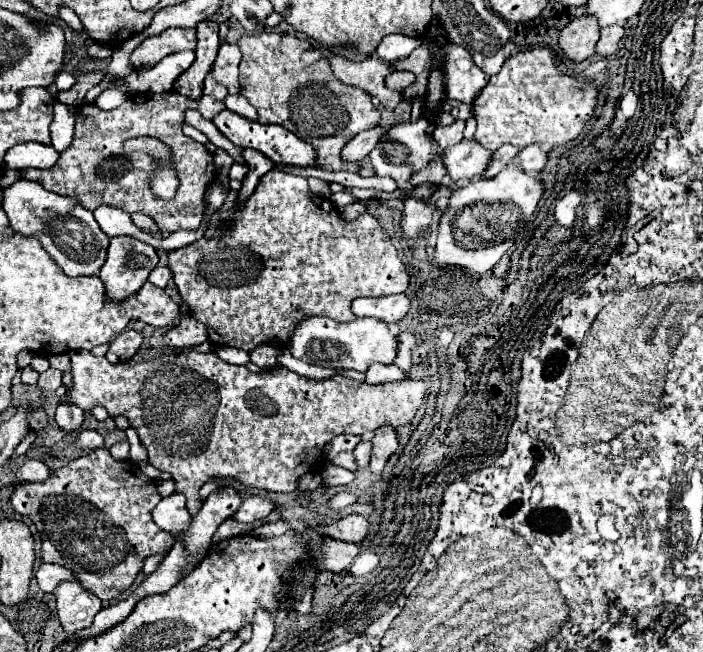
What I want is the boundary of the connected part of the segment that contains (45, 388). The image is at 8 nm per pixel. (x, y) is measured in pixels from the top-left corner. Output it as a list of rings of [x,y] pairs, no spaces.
[[[48,368],[46,372],[40,374],[36,386],[38,386],[42,392],[54,392],[60,384],[62,384],[62,372],[56,370],[56,368]]]

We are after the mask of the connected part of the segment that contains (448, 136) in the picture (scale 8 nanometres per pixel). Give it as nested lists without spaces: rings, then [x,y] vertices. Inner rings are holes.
[[[456,120],[450,126],[438,126],[434,130],[434,138],[440,144],[440,148],[448,148],[450,144],[456,144],[462,140],[462,132],[464,132],[464,122]]]

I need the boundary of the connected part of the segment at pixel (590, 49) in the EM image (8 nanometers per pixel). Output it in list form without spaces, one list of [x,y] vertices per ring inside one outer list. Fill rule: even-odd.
[[[574,18],[558,36],[558,44],[564,52],[564,56],[574,62],[580,64],[582,60],[594,56],[594,48],[596,48],[596,40],[600,38],[600,28],[596,24],[596,20],[588,20],[588,18]]]

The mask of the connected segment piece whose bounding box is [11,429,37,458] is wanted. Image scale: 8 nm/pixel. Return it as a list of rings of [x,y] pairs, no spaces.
[[[32,429],[31,431],[29,431],[28,434],[21,441],[21,443],[17,446],[11,458],[17,458],[25,454],[30,446],[34,443],[36,436],[37,432],[35,430]]]

